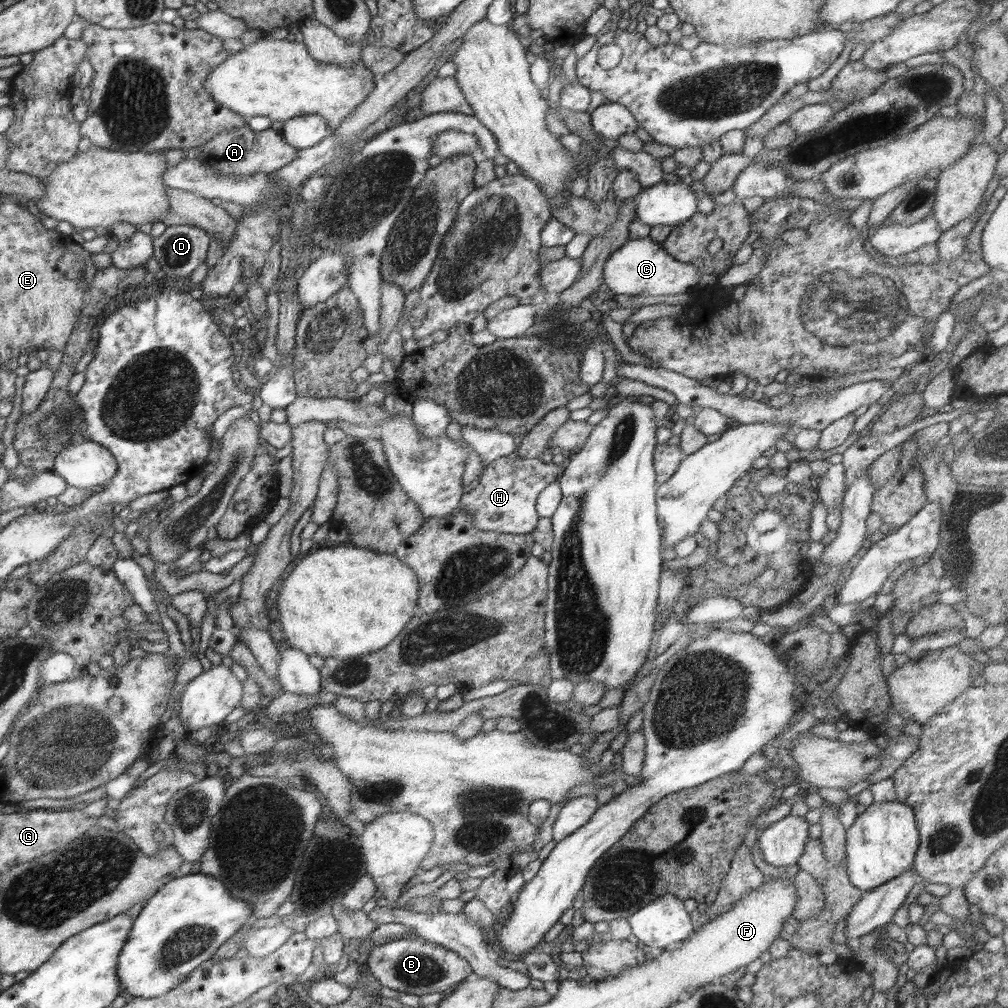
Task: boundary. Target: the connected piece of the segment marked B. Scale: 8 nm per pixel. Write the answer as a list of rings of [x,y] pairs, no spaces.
[[[413,933],[401,939],[374,946],[366,960],[363,967],[370,969],[370,974],[382,988],[386,987],[418,997],[436,992],[449,993],[473,974],[472,967],[456,952]]]

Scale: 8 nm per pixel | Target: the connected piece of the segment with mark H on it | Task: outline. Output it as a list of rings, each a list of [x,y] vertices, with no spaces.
[[[508,456],[487,464],[474,485],[459,500],[458,510],[472,518],[472,526],[478,530],[502,534],[531,534],[538,524],[536,502],[538,496],[555,482],[564,469],[559,458],[550,463],[540,458]]]

